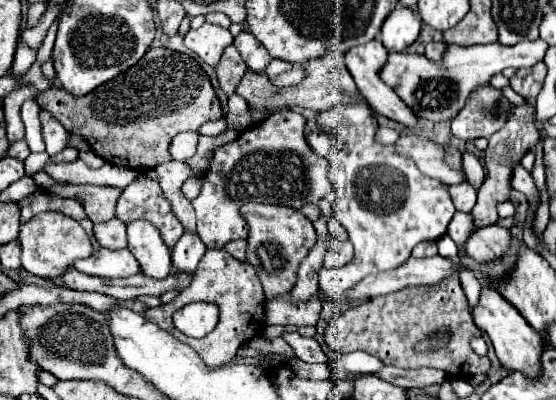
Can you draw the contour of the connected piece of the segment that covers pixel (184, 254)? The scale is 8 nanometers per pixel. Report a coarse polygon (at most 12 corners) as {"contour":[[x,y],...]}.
{"contour":[[182,234],[172,248],[172,268],[194,274],[206,246]]}

